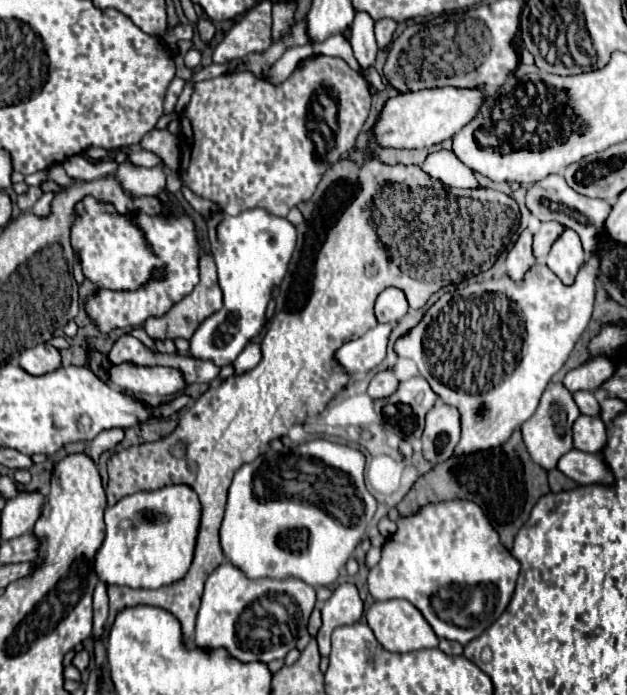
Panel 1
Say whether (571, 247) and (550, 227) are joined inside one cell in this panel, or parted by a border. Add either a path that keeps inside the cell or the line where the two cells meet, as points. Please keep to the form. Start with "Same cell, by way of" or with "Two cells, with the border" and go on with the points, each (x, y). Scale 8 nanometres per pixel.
Two cells, with the border (544, 263), (545, 258), (548, 256), (548, 253), (550, 252), (551, 246), (554, 244), (554, 241), (562, 234), (563, 228)

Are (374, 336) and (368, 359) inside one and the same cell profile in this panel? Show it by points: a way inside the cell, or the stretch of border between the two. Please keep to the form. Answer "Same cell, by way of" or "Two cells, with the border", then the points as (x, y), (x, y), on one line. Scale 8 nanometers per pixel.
Same cell, by way of (377, 350)

